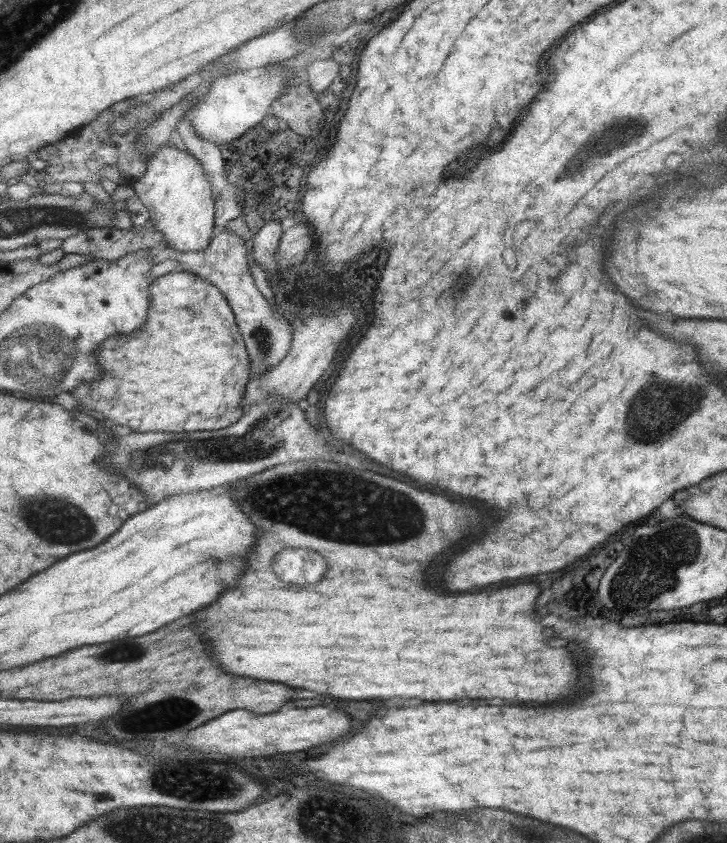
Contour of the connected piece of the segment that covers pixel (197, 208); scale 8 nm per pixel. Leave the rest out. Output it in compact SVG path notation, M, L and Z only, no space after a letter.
M158 146L150 158L145 175L131 183L137 199L146 206L150 222L164 236L163 244L177 252L203 252L209 247L214 228L214 208L210 184L206 180L206 170L202 162L188 150L176 146Z

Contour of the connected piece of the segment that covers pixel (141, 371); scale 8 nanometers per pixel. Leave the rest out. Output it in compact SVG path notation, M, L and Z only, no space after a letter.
M171 271L153 280L153 285L150 287L149 320L146 320L132 334L118 334L110 337L106 340L106 344L102 344L101 350L96 352L100 358L98 360L100 365L104 366L104 370L106 370L104 380L82 384L70 394L76 396L80 410L94 414L101 421L113 420L116 424L130 426L132 432L136 433L215 431L229 427L245 415L245 409L242 408L241 404L244 402L245 393L248 391L249 379L252 378L248 349L244 348L245 339L238 328L240 326L237 324L233 308L230 308L229 302L226 302L226 298L224 298L224 293L212 281L205 280L191 272Z

